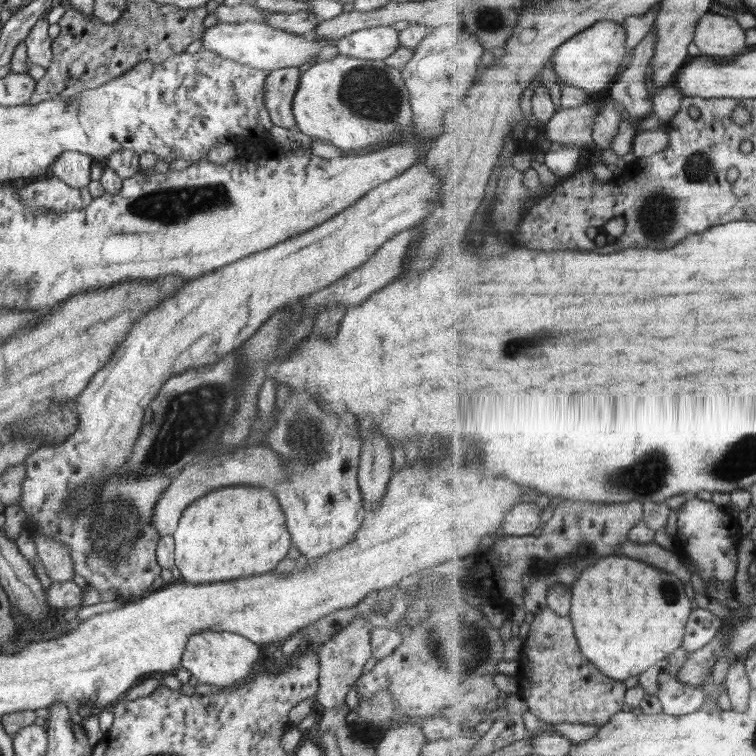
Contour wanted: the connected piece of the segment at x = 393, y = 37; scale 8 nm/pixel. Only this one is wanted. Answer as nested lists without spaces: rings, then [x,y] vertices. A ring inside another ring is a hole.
[[[392,26],[358,30],[335,41],[340,55],[364,60],[384,60],[399,46],[398,32]]]

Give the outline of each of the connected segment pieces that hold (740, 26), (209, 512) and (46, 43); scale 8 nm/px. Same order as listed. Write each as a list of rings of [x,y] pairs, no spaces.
[[[706,13],[700,21],[695,42],[703,54],[719,58],[739,57],[752,50],[748,42],[748,20],[742,16]]]
[[[230,485],[191,502],[173,532],[175,566],[190,584],[224,582],[274,571],[291,545],[291,534],[271,487]]]
[[[41,18],[28,33],[25,38],[27,46],[27,60],[30,63],[38,64],[42,68],[48,69],[53,59],[52,41],[48,35],[48,21]]]

